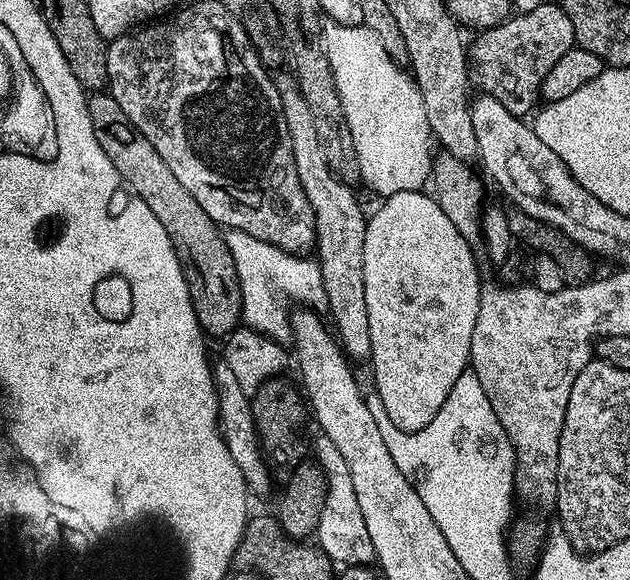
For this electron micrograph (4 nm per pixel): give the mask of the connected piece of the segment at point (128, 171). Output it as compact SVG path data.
M93 93L88 96L87 113L91 117L91 129L95 129L95 141L99 141L99 149L111 157L111 165L121 175L122 184L130 187L136 198L142 199L159 217L163 229L171 237L177 254L183 260L185 277L189 281L189 296L195 309L195 317L199 321L206 336L221 335L228 337L237 330L242 322L241 286L239 273L235 269L235 261L231 257L231 249L227 245L222 228L199 206L199 201L183 189L183 185L171 173L167 161L155 153L155 145L143 137L119 109L116 101L107 93Z

